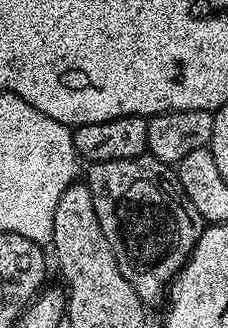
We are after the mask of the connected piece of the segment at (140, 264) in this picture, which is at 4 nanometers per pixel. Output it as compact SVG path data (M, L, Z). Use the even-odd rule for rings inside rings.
M149 154L123 160L99 160L89 165L90 173L85 173L84 182L92 194L92 206L96 206L96 218L100 218L100 230L116 254L120 274L128 278L132 290L142 299L142 303L153 306L167 299L170 283L186 264L196 242L200 238L204 221L200 210L188 202L188 194L178 181L177 171L171 165L160 162Z

